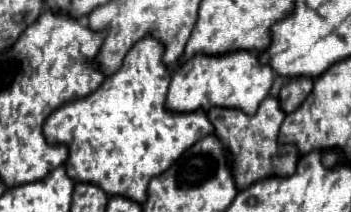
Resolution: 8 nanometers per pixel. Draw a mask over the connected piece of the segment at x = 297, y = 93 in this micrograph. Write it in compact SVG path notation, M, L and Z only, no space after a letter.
M307 77L287 81L287 85L283 85L279 93L279 103L281 103L283 113L289 115L291 111L295 111L303 103L303 99L311 93L311 87L313 87L313 81Z

